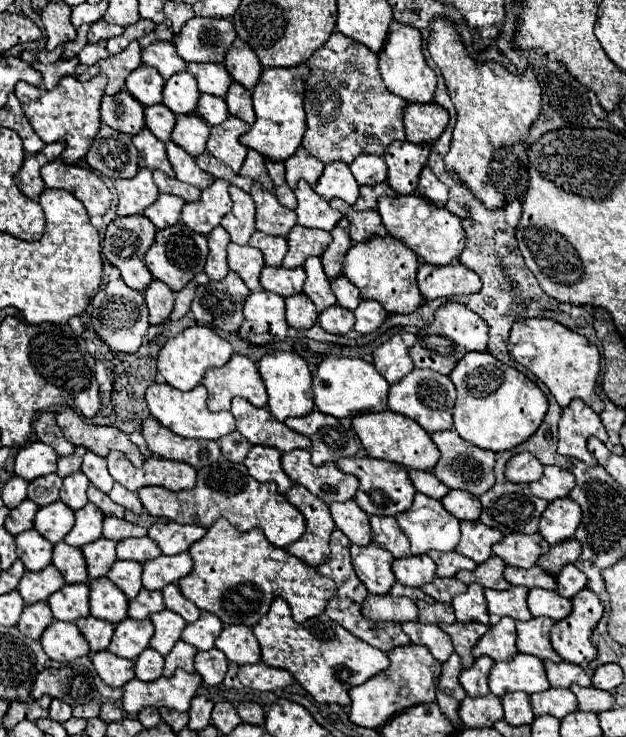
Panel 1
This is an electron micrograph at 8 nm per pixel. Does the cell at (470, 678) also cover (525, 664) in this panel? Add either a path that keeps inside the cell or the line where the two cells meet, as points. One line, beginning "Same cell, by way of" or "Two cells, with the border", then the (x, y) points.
Two cells, with the border (490, 692), (488, 680), (491, 669), (493, 668), (493, 665), (495, 665), (496, 662)

